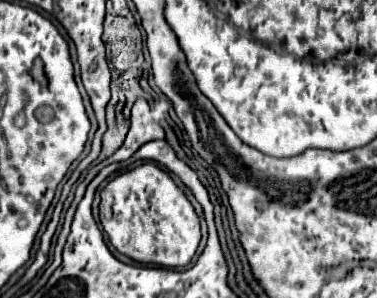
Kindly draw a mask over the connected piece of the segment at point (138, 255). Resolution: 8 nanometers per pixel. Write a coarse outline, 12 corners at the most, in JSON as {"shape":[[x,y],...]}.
{"shape":[[152,163],[116,175],[102,229],[122,255],[192,261],[200,219]]}

